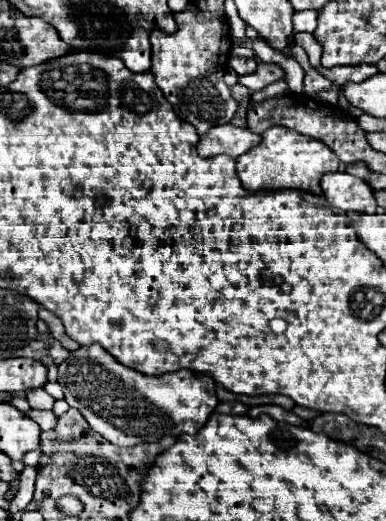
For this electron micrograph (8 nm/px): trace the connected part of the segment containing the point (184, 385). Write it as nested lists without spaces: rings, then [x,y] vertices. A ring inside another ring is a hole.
[[[99,345],[85,347],[83,353],[83,359],[67,359],[59,365],[59,383],[63,385],[65,401],[81,411],[93,431],[115,445],[129,447],[155,443],[163,437],[179,437],[181,433],[197,433],[219,403],[211,375],[181,369],[163,377],[147,377],[123,367]]]

